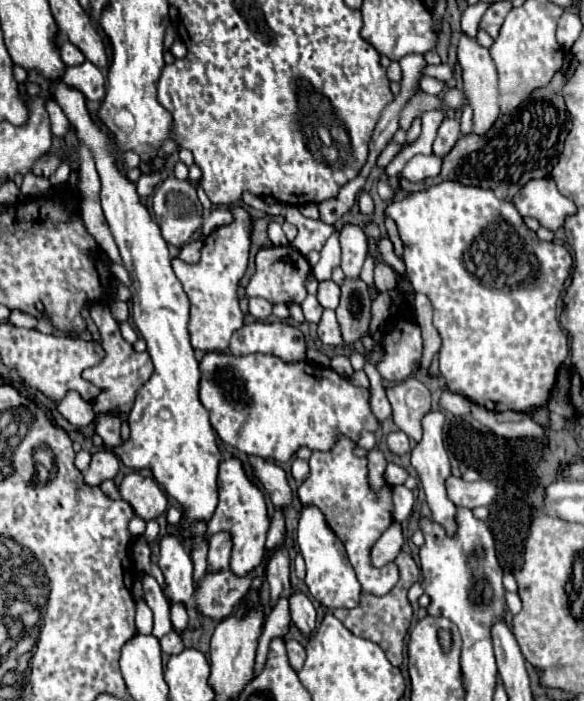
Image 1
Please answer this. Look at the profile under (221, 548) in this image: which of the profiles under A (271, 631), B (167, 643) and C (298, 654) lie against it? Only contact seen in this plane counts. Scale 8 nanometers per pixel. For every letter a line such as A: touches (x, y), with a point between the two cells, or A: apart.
A: apart
B: apart
C: apart

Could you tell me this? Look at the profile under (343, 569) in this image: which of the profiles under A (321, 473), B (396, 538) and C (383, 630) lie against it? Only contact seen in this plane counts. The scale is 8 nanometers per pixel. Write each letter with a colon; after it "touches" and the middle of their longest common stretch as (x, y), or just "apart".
A: touches (339, 540)
B: apart
C: touches (351, 607)

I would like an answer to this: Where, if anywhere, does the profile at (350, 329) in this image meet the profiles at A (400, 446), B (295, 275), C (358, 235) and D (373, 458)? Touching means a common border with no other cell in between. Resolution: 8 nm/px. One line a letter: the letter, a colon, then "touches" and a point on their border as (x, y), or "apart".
A: apart
B: apart
C: touches (352, 278)
D: apart

